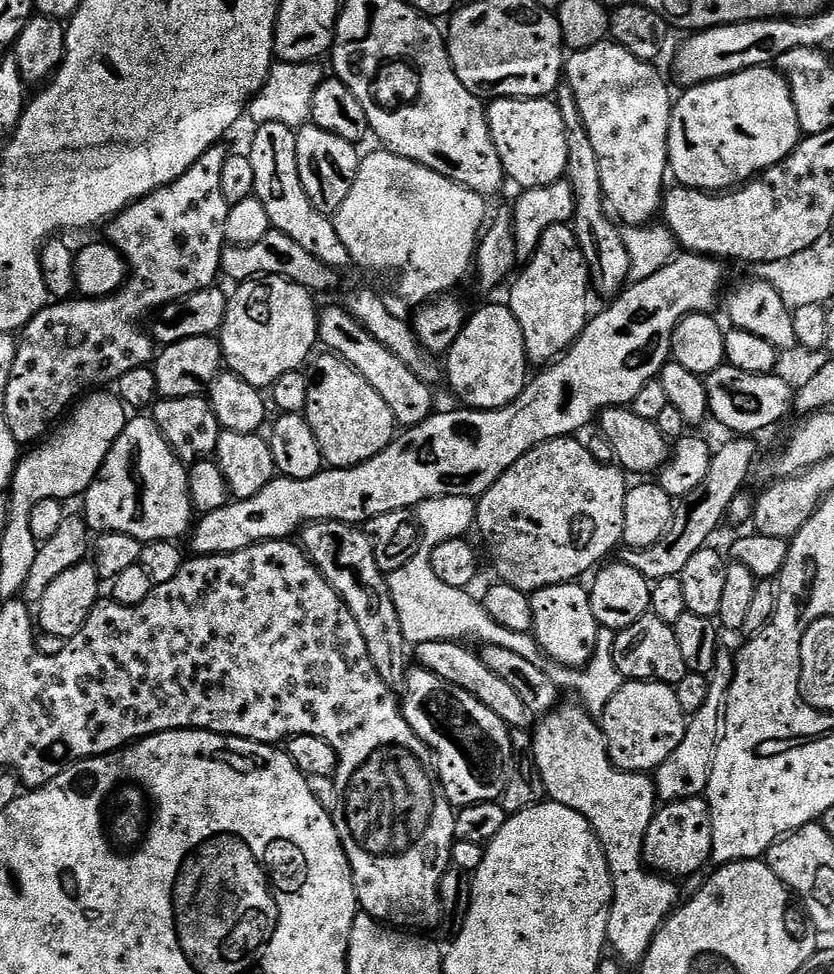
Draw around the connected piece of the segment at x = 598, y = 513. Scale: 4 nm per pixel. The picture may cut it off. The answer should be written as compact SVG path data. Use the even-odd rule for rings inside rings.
M563 436L530 450L522 458L518 458L518 462L514 466L510 466L510 470L506 470L506 474L502 474L502 478L498 478L498 482L494 482L494 486L490 486L490 490L486 490L486 494L479 497L476 504L475 527L480 528L485 542L488 543L489 550L492 551L493 558L496 559L496 572L500 575L497 577L503 583L514 586L523 592L531 594L546 586L579 581L583 572L589 571L588 573L591 573L597 565L607 561L611 557L608 555L616 547L619 549L624 539L624 511L626 510L626 494L630 487L629 481L624 481L626 479L625 473L619 467L598 462L598 458L594 458L594 454L590 454L587 443L580 441L579 444L578 441L579 439Z

